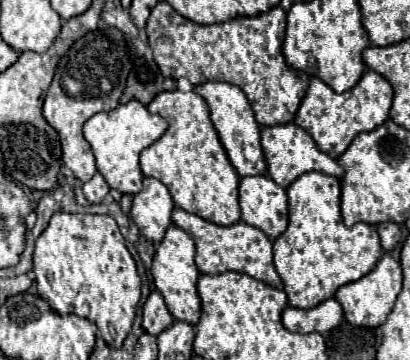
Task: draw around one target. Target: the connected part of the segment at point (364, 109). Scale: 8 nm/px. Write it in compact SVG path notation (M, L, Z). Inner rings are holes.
M366 71L360 83L356 83L346 93L334 93L322 79L312 77L308 91L296 111L294 123L312 135L320 151L324 151L332 159L338 159L358 133L372 131L388 119L392 95L394 95L392 85L376 71Z

